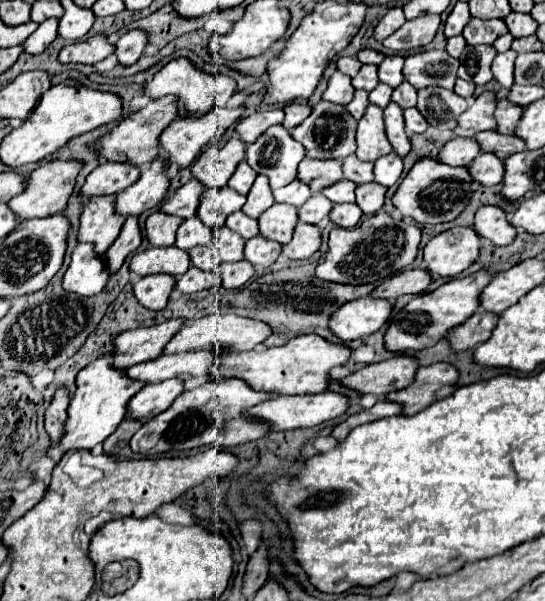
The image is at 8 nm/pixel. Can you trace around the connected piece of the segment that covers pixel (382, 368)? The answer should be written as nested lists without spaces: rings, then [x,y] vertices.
[[[394,355],[392,359],[372,363],[350,373],[348,377],[340,379],[340,385],[354,389],[358,393],[372,393],[380,397],[408,387],[414,381],[416,369],[418,369],[416,359],[406,355]]]

